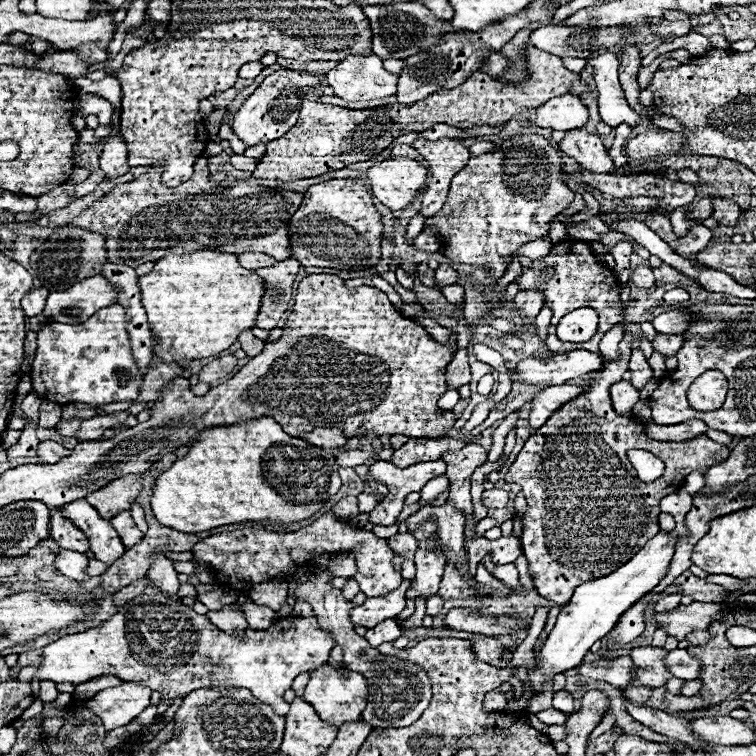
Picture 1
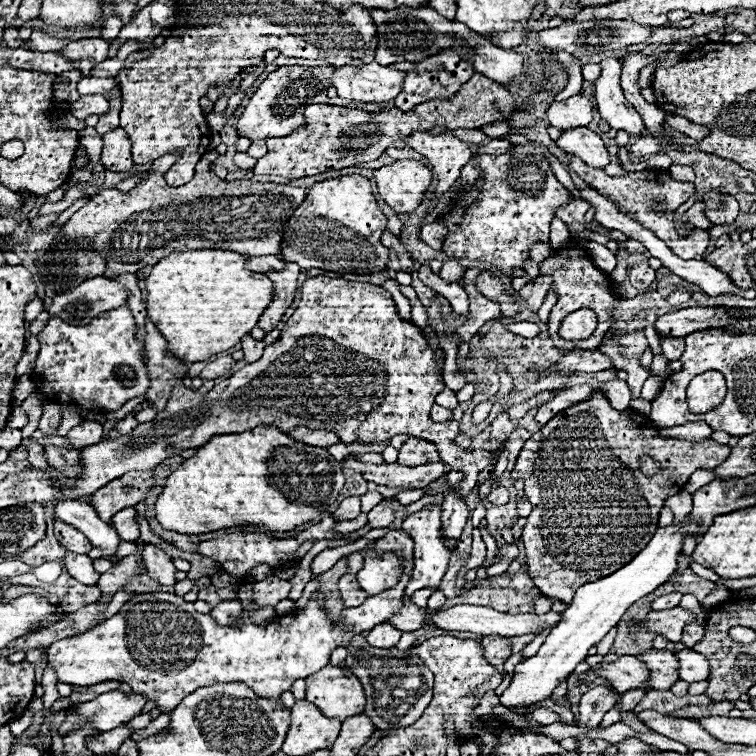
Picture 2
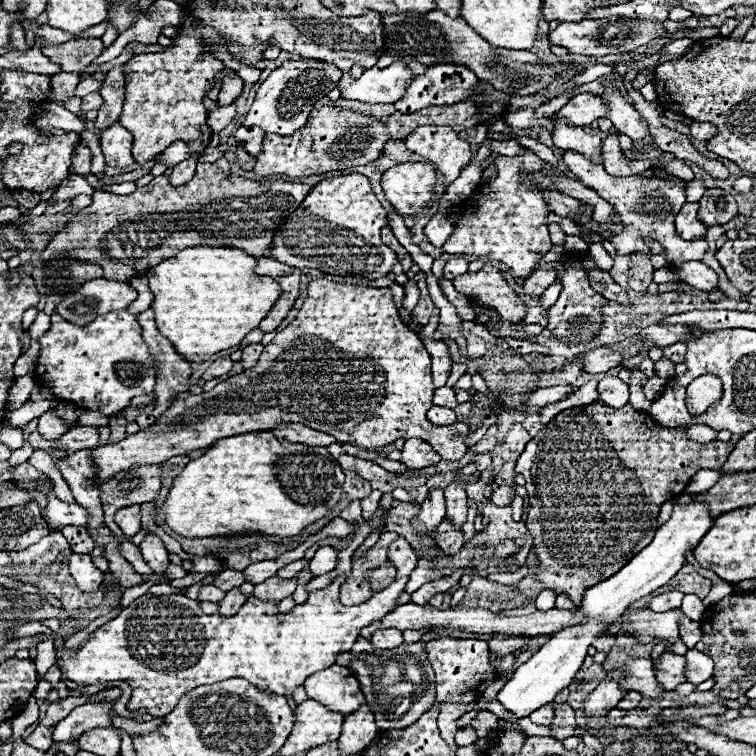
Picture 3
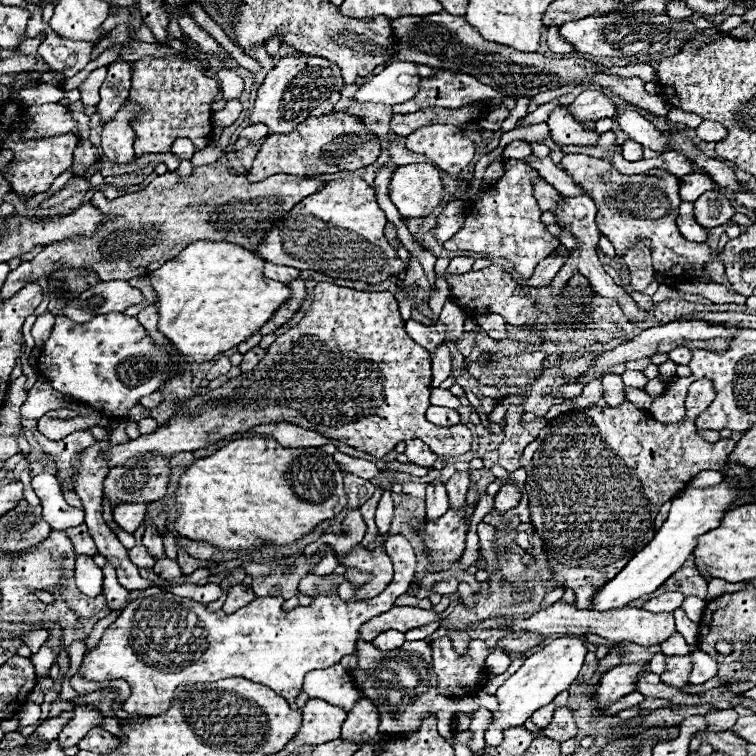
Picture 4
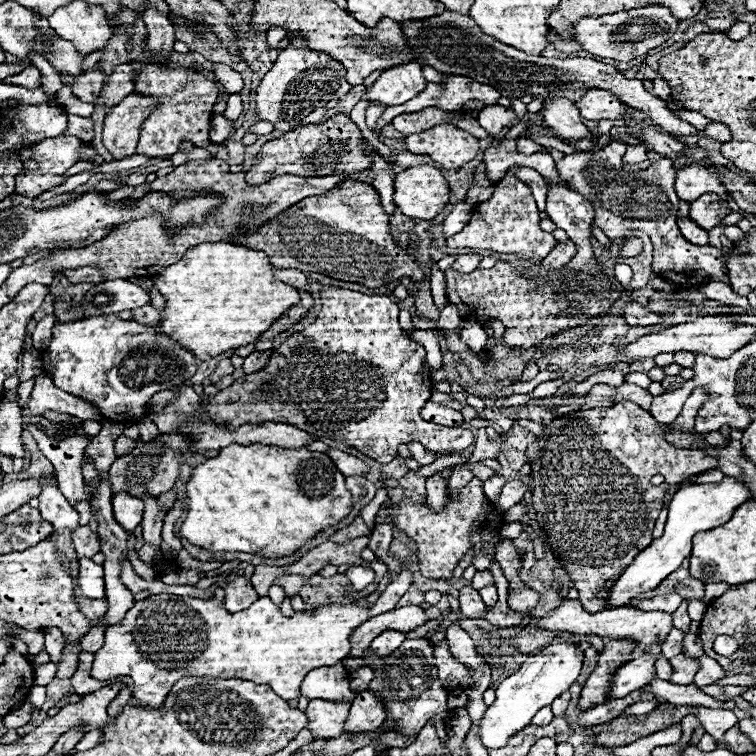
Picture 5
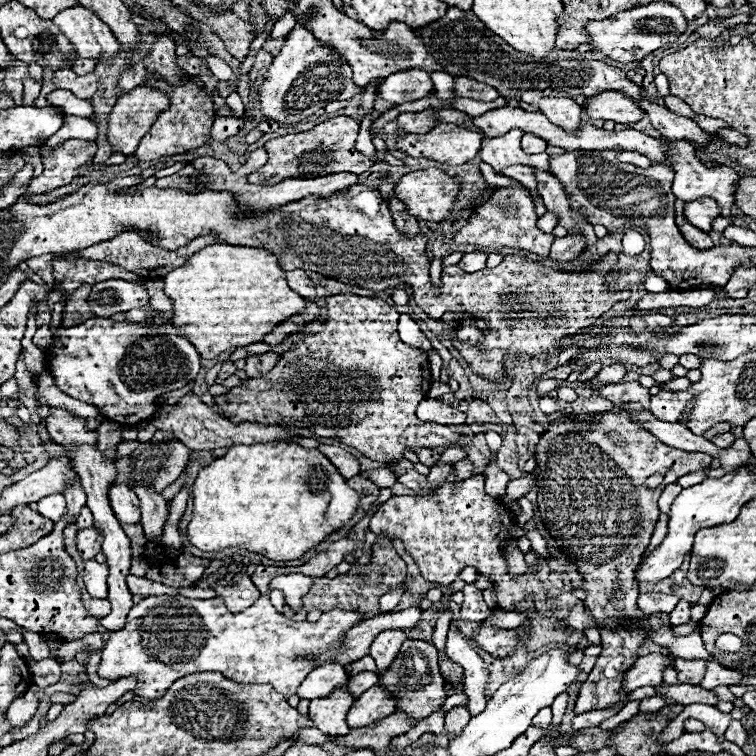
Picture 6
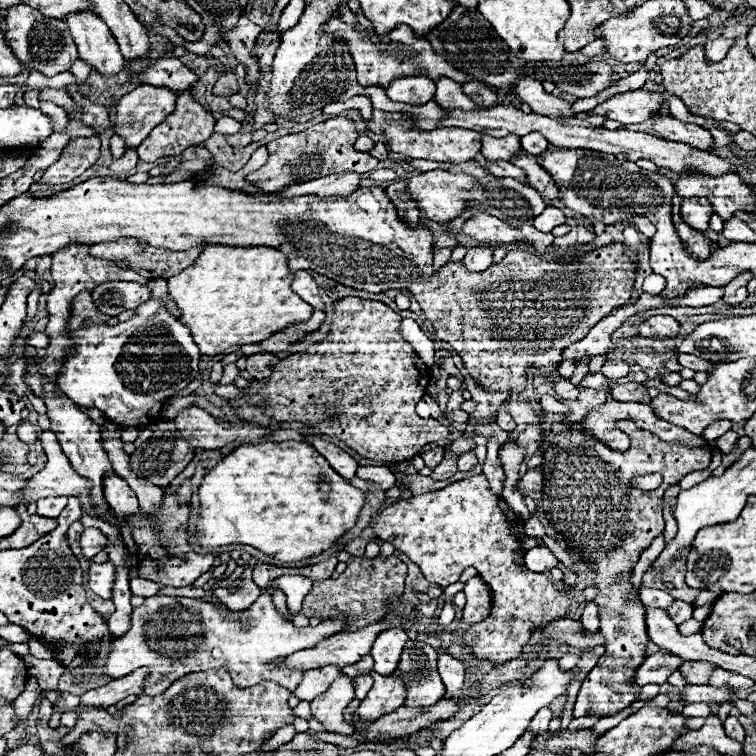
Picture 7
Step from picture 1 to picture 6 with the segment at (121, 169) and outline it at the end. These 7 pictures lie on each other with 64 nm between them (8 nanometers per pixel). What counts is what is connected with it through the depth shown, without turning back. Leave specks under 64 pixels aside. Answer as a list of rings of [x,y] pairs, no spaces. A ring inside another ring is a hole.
[[[138,86],[120,96],[108,116],[106,140],[112,150],[130,156],[136,152],[140,138],[148,132],[148,126],[156,120],[160,110],[168,108],[168,96],[160,90],[148,90]]]

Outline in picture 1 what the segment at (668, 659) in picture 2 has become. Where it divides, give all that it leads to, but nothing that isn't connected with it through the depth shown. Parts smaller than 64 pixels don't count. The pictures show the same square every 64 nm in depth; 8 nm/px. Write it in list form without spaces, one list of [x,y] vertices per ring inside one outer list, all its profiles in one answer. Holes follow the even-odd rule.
[[[640,646],[632,648],[628,656],[632,658],[636,670],[632,672],[630,686],[648,686],[648,688],[660,688],[666,684],[668,678],[672,678],[670,670],[664,666],[664,648],[654,646]]]

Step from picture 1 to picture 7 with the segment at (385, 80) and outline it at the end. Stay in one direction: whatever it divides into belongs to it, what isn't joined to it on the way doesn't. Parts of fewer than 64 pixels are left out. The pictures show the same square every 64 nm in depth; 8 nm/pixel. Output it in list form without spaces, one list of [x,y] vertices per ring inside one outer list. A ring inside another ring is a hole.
[[[402,76],[386,86],[386,96],[404,104],[426,104],[434,98],[436,84],[428,76]]]

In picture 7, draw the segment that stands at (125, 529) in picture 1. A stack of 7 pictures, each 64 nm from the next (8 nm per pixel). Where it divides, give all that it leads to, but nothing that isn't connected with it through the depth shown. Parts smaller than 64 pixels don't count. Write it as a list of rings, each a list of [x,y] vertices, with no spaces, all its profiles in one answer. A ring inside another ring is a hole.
[[[120,476],[104,478],[104,496],[106,496],[108,506],[120,518],[130,518],[138,512],[136,494],[130,490],[130,486]]]

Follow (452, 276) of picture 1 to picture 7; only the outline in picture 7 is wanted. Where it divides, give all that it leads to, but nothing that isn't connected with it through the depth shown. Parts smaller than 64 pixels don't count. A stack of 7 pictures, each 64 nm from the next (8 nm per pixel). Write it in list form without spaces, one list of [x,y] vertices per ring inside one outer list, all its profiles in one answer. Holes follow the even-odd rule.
[[[470,248],[462,264],[470,272],[480,272],[492,266],[492,248]]]

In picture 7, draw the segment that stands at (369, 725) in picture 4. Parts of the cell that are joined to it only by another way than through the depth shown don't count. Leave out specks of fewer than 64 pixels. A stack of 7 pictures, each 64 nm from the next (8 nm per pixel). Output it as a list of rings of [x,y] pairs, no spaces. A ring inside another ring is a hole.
[[[376,674],[372,690],[366,694],[366,698],[352,714],[352,724],[372,722],[384,714],[390,714],[404,704],[404,698],[406,698],[406,690],[398,678]]]

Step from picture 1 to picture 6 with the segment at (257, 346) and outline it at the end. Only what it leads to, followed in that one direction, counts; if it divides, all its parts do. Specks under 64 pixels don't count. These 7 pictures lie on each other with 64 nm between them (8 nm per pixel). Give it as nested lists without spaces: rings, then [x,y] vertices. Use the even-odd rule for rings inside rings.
[[[266,352],[266,354],[256,354],[256,356],[248,356],[246,358],[246,374],[248,376],[256,376],[256,374],[266,374],[274,364],[276,358],[280,358],[276,352]]]

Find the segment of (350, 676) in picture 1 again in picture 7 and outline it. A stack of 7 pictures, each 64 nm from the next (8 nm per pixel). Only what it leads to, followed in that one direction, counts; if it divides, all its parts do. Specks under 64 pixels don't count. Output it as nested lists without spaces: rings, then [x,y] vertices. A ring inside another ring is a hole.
[[[324,666],[324,668],[316,668],[316,670],[308,670],[302,678],[302,682],[298,684],[298,688],[294,690],[294,696],[300,700],[312,700],[320,694],[324,694],[330,684],[342,676],[342,670],[338,666]]]

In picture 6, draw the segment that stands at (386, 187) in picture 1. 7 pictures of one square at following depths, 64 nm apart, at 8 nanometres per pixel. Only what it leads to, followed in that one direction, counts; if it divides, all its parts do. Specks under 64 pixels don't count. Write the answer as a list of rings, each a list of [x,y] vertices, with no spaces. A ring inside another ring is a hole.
[[[426,168],[426,170],[414,170],[410,174],[404,174],[396,184],[396,198],[406,206],[406,212],[410,216],[416,216],[420,220],[440,222],[450,214],[458,190],[460,184],[456,178],[450,178],[440,168]]]

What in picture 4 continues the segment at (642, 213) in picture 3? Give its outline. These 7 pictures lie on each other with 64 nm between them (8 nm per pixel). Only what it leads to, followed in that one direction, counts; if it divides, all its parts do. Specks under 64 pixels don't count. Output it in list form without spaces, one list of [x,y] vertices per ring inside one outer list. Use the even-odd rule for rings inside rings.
[[[564,154],[562,168],[578,182],[596,202],[598,230],[614,244],[616,254],[622,256],[629,250],[628,232],[634,232],[640,240],[652,240],[652,267],[656,272],[684,280],[688,268],[700,266],[710,260],[710,248],[704,242],[688,242],[676,228],[676,212],[672,208],[680,206],[680,182],[666,170],[648,170],[648,188],[638,188],[642,176],[624,176],[612,170],[606,160],[592,158],[586,154]]]

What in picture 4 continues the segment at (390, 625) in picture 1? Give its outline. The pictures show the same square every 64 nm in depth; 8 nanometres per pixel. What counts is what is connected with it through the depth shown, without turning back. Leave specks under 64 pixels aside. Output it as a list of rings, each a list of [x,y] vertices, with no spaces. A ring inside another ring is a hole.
[[[384,630],[372,640],[372,644],[378,650],[394,650],[394,648],[400,648],[404,644],[404,634],[398,630]]]

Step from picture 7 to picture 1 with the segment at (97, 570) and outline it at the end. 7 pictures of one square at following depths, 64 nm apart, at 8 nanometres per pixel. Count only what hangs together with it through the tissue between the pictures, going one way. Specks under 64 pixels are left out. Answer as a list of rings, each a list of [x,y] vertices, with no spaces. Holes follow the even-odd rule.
[[[62,550],[54,560],[54,568],[62,576],[68,576],[72,580],[88,580],[90,576],[86,574],[86,566],[88,566],[88,558],[72,550]]]

